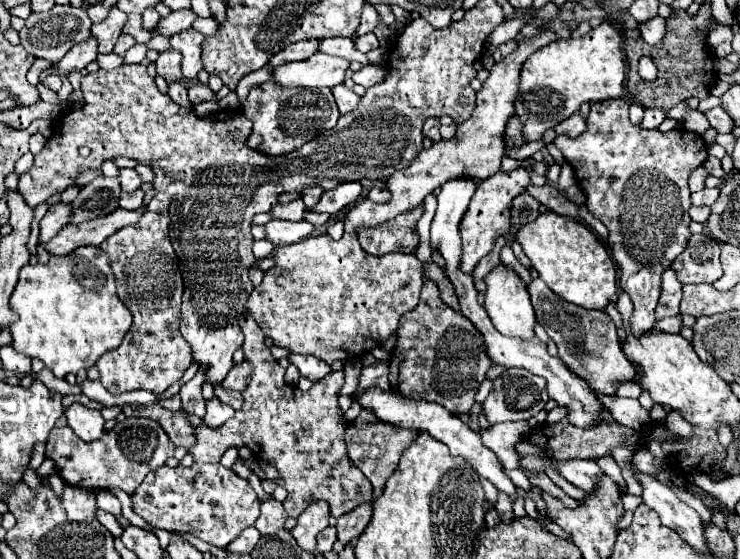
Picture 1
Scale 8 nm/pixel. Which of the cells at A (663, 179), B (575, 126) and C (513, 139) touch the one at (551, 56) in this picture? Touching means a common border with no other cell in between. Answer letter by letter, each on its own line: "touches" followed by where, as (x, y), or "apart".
A: touches (608, 98)
B: touches (566, 118)
C: touches (522, 126)

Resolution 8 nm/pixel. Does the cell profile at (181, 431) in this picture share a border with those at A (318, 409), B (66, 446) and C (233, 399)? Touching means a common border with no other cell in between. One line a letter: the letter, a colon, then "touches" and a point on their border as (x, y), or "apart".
A: touches (195, 439)
B: touches (156, 422)
C: apart

